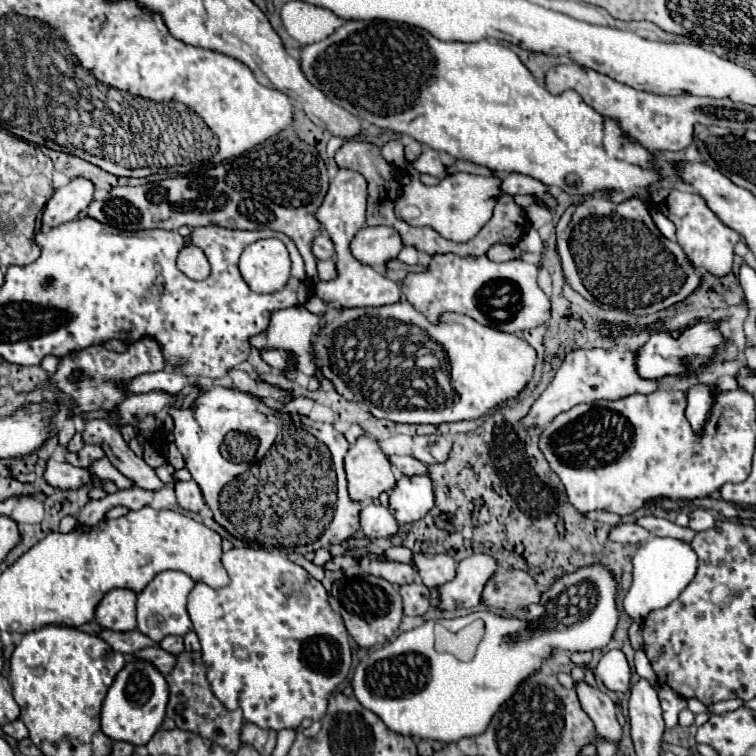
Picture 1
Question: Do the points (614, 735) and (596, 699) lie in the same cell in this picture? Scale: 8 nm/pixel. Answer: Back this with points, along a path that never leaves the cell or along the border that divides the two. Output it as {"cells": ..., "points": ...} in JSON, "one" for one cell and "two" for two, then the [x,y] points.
{"cells":"one","points":[[597,717]]}

